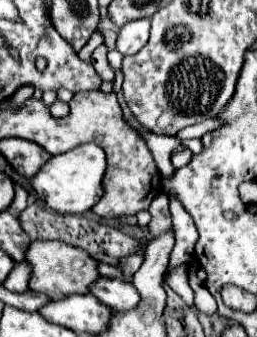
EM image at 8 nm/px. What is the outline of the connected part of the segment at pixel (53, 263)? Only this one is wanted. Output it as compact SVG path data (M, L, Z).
M32 241L30 249L26 251L26 259L32 263L30 289L46 293L52 301L64 299L66 295L90 293L90 285L96 283L96 279L100 277L98 261L92 255L88 255L80 247L72 247L62 241Z

